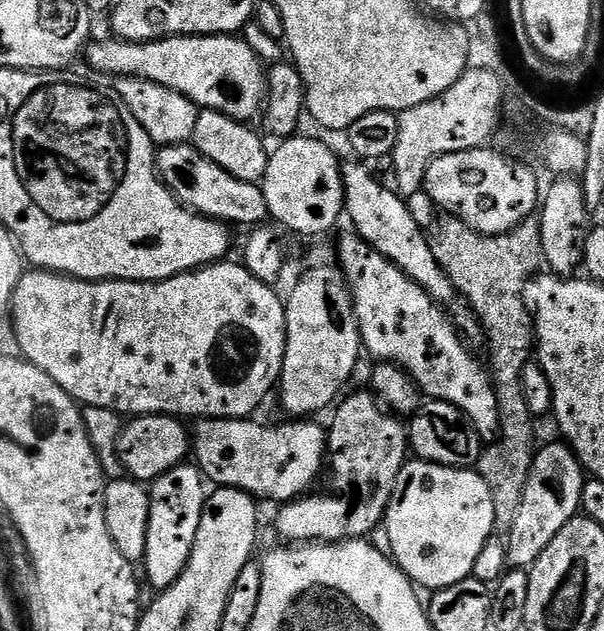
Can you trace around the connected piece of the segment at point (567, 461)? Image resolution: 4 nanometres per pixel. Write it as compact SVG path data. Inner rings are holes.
M557 441L548 443L543 450L541 447L534 455L534 463L528 472L528 484L524 484L520 500L520 512L516 512L516 520L504 538L506 560L511 567L533 566L540 552L544 552L544 548L556 540L560 528L577 517L581 509L585 470L575 457L573 448L567 446L565 441Z

